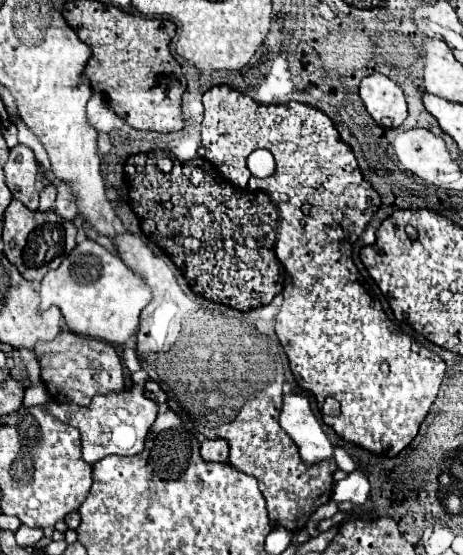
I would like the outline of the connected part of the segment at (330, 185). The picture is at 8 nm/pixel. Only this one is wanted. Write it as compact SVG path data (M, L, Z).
M218 85L206 91L198 157L210 161L232 183L232 169L246 169L246 157L256 147L270 149L276 159L274 175L266 179L250 177L248 189L264 191L280 211L274 251L288 281L284 283L284 303L276 317L276 335L290 359L296 383L304 391L310 391L318 403L326 397L340 401L342 411L338 417L323 416L323 421L332 426L338 437L370 453L394 457L416 437L426 419L444 377L444 361L410 335L392 331L396 325L386 317L380 301L368 295L368 291L350 275L352 271L358 271L352 263L350 229L354 229L356 241L378 209L380 197L370 183L362 179L352 149L340 139L336 127L326 115L322 115L322 111L304 103L260 105L228 85Z

